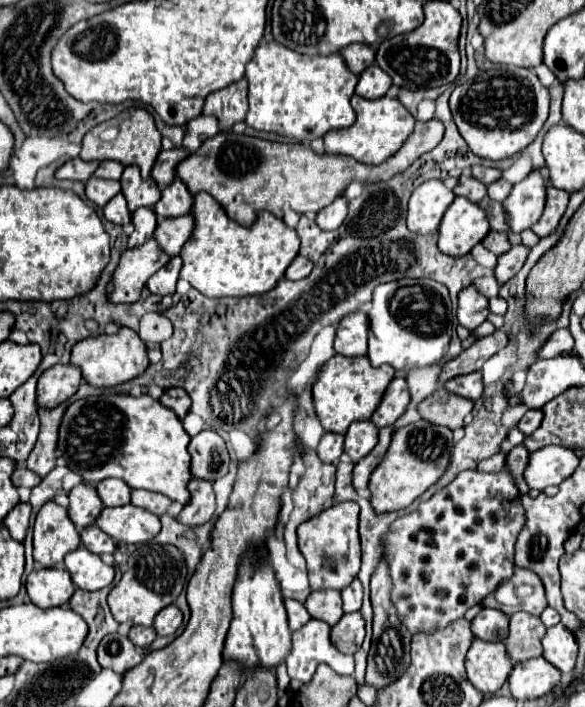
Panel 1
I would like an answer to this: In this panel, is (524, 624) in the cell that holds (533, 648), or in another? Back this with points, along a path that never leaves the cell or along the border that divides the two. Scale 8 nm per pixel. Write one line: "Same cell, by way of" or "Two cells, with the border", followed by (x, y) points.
Same cell, by way of (528, 636)

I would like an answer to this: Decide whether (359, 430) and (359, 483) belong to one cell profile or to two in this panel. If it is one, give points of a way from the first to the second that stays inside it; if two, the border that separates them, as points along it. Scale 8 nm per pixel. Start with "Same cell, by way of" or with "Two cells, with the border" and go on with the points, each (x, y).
Two cells, with the border (354, 464), (359, 463), (363, 458), (366, 458), (370, 454), (370, 451), (373, 451), (374, 447), (377, 447), (379, 441), (379, 430)

